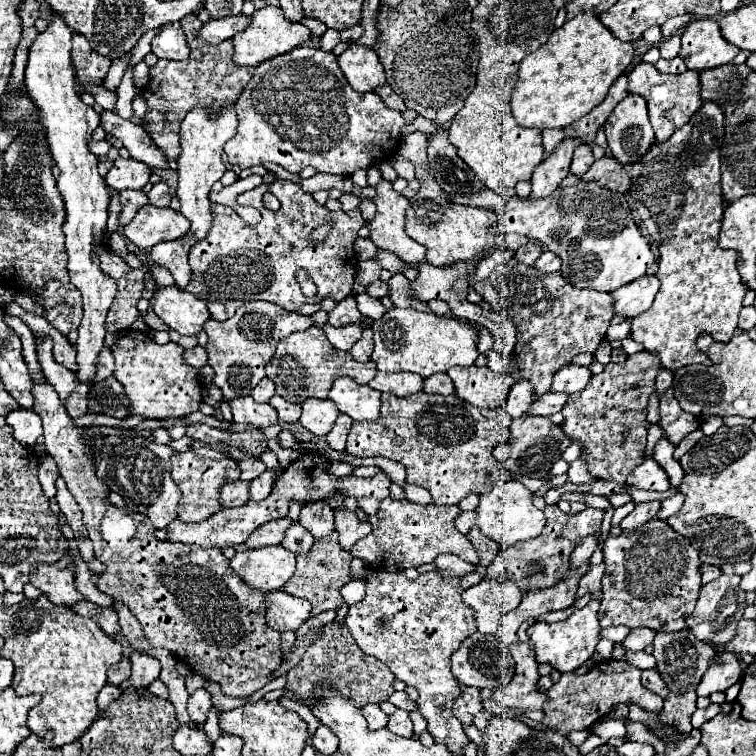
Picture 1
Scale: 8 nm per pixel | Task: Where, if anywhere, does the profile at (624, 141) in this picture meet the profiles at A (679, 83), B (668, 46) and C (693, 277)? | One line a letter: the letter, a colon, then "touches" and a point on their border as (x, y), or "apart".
A: touches (647, 112)
B: apart
C: touches (640, 156)

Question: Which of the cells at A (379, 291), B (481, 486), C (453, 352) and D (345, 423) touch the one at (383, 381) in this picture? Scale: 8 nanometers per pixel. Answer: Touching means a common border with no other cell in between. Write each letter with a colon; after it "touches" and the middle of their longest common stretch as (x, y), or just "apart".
A: apart
B: touches (401, 396)
C: touches (402, 371)
D: apart

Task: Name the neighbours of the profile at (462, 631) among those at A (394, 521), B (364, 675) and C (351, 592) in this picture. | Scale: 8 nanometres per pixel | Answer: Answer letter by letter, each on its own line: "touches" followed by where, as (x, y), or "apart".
A: touches (387, 570)
B: touches (365, 652)
C: touches (363, 595)

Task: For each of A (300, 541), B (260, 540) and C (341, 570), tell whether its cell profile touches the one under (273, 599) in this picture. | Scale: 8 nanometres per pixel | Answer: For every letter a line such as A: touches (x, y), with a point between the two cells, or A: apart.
A: apart
B: apart
C: touches (300, 598)

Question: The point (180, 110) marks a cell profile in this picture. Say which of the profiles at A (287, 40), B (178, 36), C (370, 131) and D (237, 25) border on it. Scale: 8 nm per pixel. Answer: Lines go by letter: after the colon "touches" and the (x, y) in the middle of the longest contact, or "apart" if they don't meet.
A: touches (234, 60)
B: touches (187, 44)
C: touches (245, 85)
D: touches (208, 42)

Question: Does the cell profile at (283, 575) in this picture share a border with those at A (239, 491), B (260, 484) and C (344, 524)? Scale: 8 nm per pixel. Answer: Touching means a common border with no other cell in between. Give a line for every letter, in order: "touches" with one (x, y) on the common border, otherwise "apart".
A: apart
B: apart
C: apart

